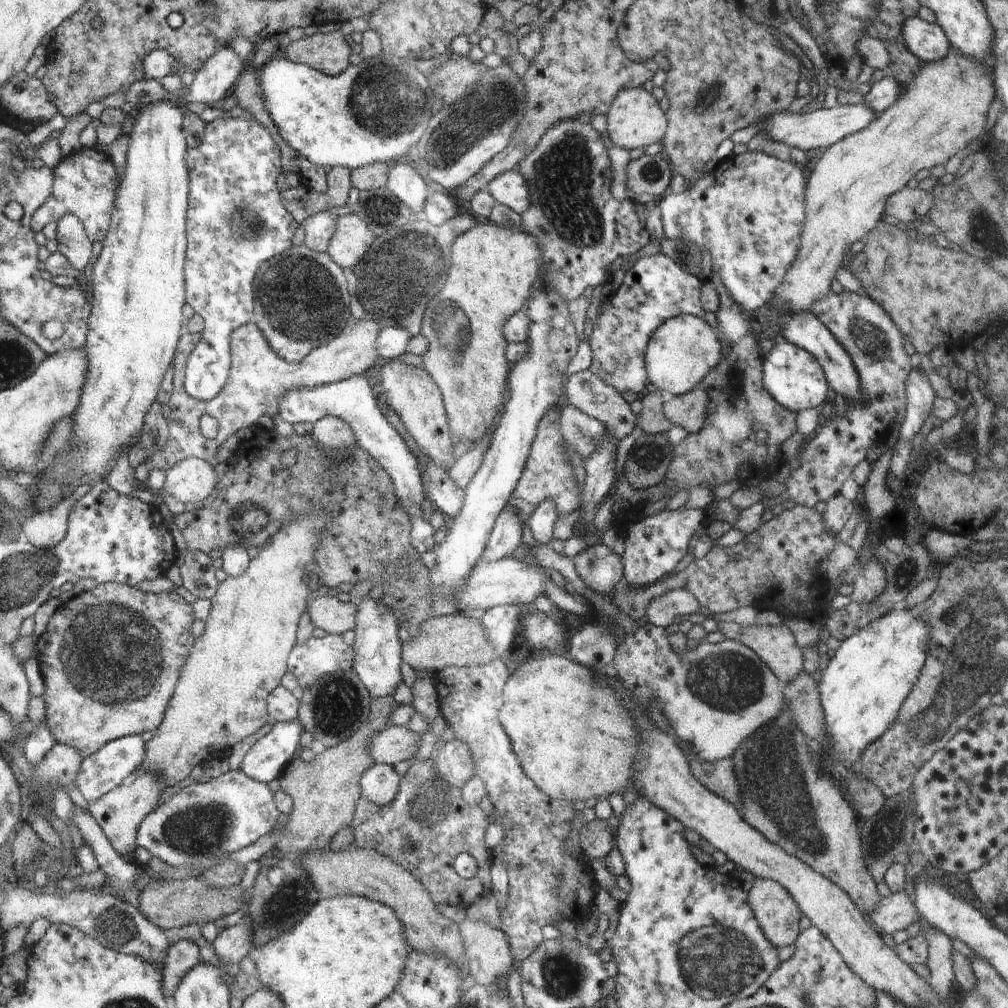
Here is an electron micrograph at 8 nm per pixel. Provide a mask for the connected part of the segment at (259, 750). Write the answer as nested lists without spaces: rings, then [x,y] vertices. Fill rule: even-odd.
[[[298,718],[292,722],[278,722],[266,729],[242,759],[240,772],[246,774],[248,778],[264,782],[264,784],[276,780],[284,773],[294,753],[300,749],[300,736],[304,730],[306,728],[302,726],[302,722]]]

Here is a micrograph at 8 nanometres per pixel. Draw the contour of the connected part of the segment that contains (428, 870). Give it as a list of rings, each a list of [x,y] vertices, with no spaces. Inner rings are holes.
[[[410,764],[392,803],[378,806],[366,798],[360,798],[351,822],[352,844],[376,850],[403,866],[423,884],[435,904],[442,902],[464,909],[466,902],[477,900],[477,895],[490,885],[494,852],[486,845],[485,839],[491,816],[480,804],[464,804],[461,790],[438,780],[434,770],[430,770],[432,768],[424,764]],[[412,778],[420,778],[421,786],[428,786],[428,794],[414,790]],[[462,853],[470,854],[478,862],[478,873],[474,878],[465,879],[454,869],[454,860]]]

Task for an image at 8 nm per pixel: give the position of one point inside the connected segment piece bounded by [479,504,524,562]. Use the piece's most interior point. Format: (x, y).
(506, 535)

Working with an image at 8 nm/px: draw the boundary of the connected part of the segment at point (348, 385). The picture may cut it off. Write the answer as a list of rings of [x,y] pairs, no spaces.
[[[351,376],[340,382],[316,385],[312,388],[300,386],[288,390],[280,402],[278,402],[278,413],[288,424],[300,424],[300,422],[312,422],[320,420],[326,415],[340,418],[350,426],[356,438],[357,446],[370,453],[389,474],[394,484],[395,495],[401,506],[410,516],[411,520],[411,542],[415,549],[422,554],[435,547],[432,525],[424,520],[424,492],[423,480],[420,476],[420,465],[417,458],[412,454],[406,443],[382,415],[376,403],[377,387],[365,376]]]

